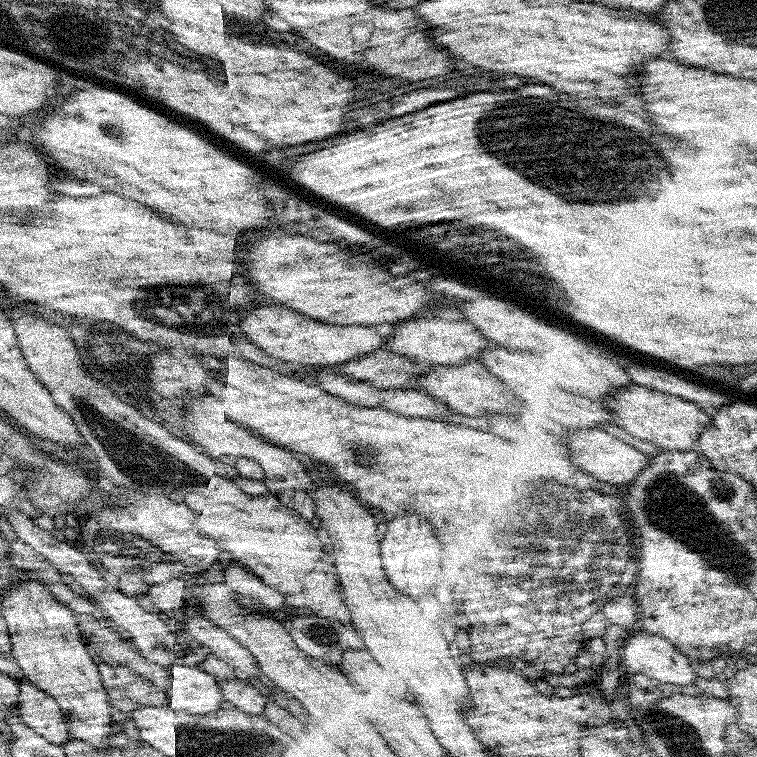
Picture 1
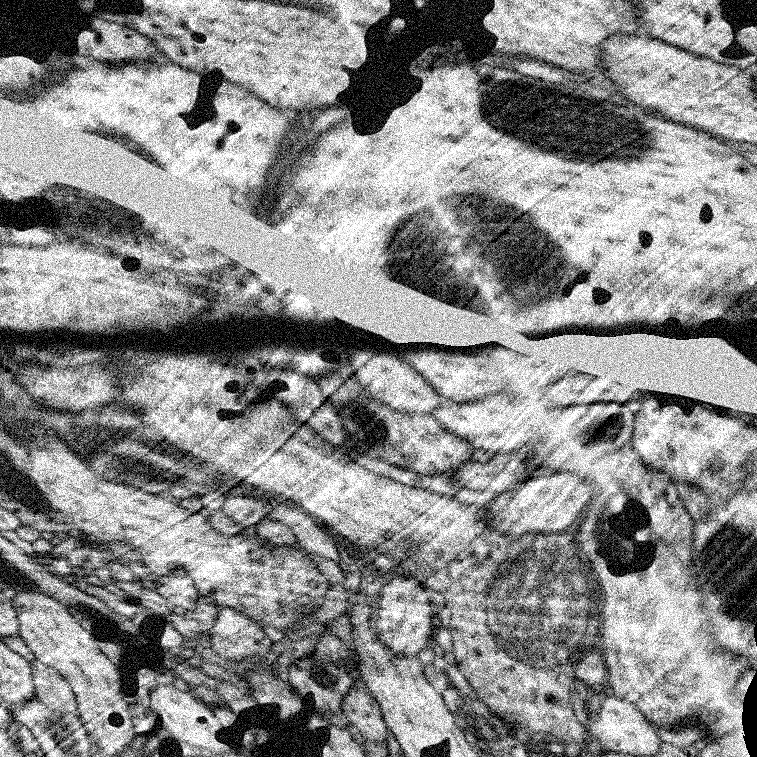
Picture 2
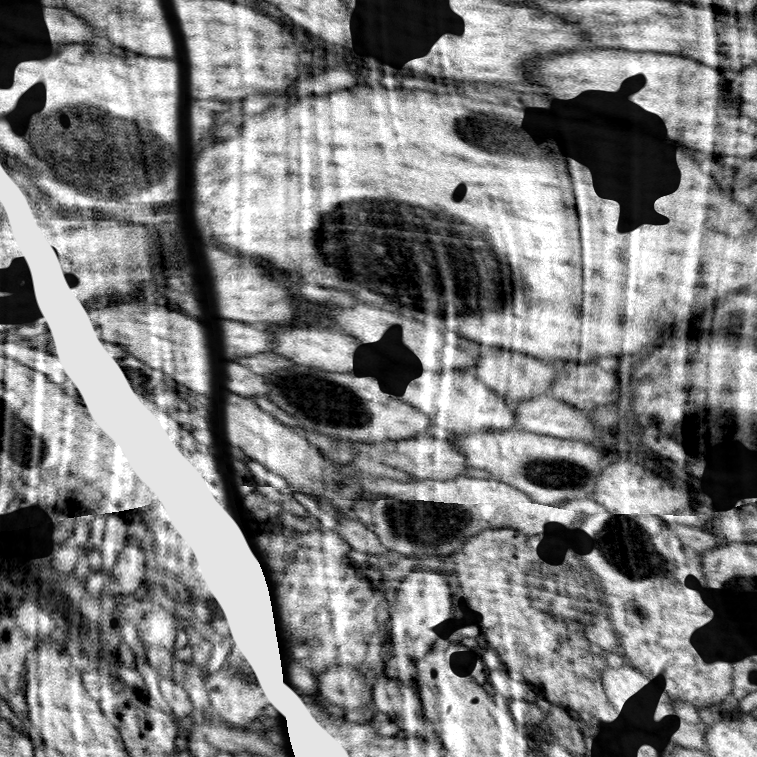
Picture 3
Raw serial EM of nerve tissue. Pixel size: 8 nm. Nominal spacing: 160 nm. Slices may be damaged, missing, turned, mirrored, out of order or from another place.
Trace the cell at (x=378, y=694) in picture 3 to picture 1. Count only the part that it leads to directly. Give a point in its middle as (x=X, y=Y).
(x=360, y=665)

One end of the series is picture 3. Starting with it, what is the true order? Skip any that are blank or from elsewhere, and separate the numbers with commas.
3, 2, 1

